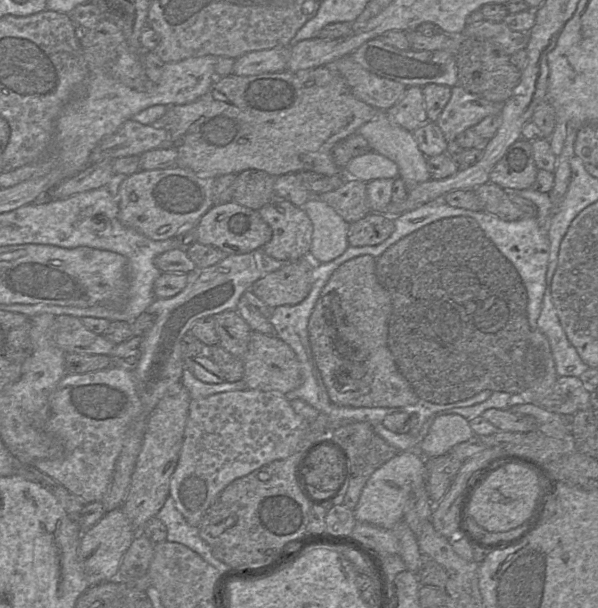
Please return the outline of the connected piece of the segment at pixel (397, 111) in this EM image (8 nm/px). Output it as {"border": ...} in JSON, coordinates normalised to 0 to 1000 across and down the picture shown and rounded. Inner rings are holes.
{"border":[[[682,143],[674,161],[645,184],[657,202],[692,217],[716,199],[706,143]]]}

